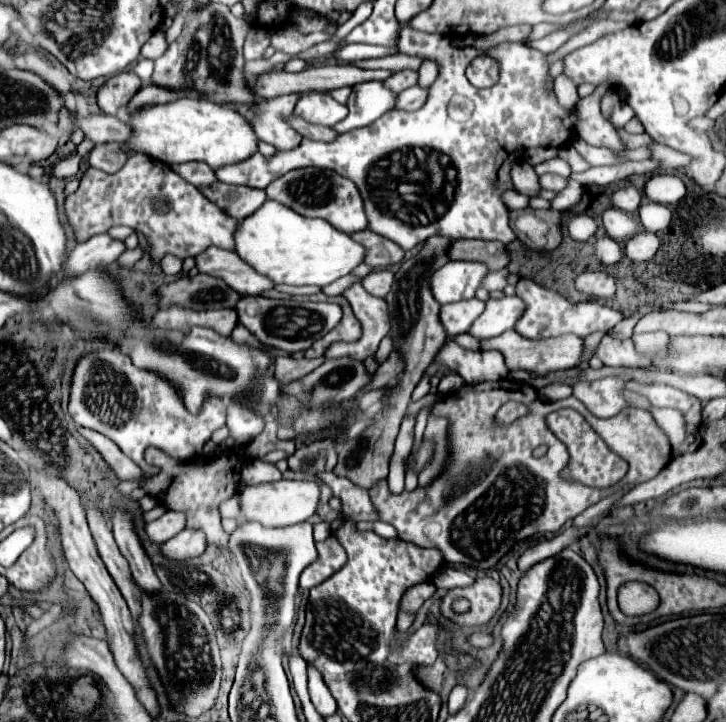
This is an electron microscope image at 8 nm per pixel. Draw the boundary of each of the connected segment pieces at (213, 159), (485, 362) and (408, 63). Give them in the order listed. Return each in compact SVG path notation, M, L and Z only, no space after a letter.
M179 98L167 104L153 104L153 108L145 108L141 112L131 112L129 118L133 136L129 136L125 146L133 152L153 156L169 166L201 160L211 168L219 168L223 164L241 162L257 152L257 136L249 122L235 110L213 104L213 100Z
M445 342L439 350L439 358L435 358L433 362L461 374L465 383L471 385L504 380L509 372L500 352L465 350L455 342Z
M393 54L379 60L357 60L353 64L361 68L383 68L389 72L399 72L399 70L417 70L421 66L421 58L413 58L407 54Z

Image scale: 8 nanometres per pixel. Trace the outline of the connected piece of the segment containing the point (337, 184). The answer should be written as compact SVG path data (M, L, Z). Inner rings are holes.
M297 168L297 170L291 170L291 172L283 174L281 178L273 180L273 184L269 184L265 188L265 192L267 192L269 200L281 202L287 208L295 210L297 214L301 214L301 216L323 218L331 226L335 226L337 230L341 230L345 234L353 234L357 230L365 230L365 226L367 226L363 200L359 196L357 186L351 180L335 174L333 170Z

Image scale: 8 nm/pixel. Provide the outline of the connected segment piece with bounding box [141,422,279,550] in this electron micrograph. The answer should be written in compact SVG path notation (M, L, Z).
M267 422L265 430L251 440L245 446L245 452L237 454L237 452L229 452L227 458L217 456L207 460L205 464L197 464L193 460L177 460L166 456L164 452L154 447L146 450L145 459L147 462L154 464L160 468L159 474L153 478L147 478L141 488L149 494L155 496L159 500L159 504L163 502L169 510L177 510L177 512L185 512L187 516L187 528L197 528L203 530L207 536L207 544L217 546L217 548L225 548L229 550L229 534L221 528L221 516L219 516L219 504L227 498L233 498L239 494L239 490L243 488L241 482L241 466L247 458L263 458L267 452L271 450L279 450L279 440L277 440L277 426L273 422Z

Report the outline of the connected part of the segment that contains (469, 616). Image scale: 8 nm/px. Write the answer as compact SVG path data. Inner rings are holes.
M483 576L477 578L473 586L447 590L447 594L441 600L439 612L443 618L451 620L457 626L483 626L497 614L499 606L501 606L501 584L489 576ZM459 596L471 602L471 612L467 612L465 618L461 620L453 620L451 616L455 616L455 612L451 610L451 602Z

